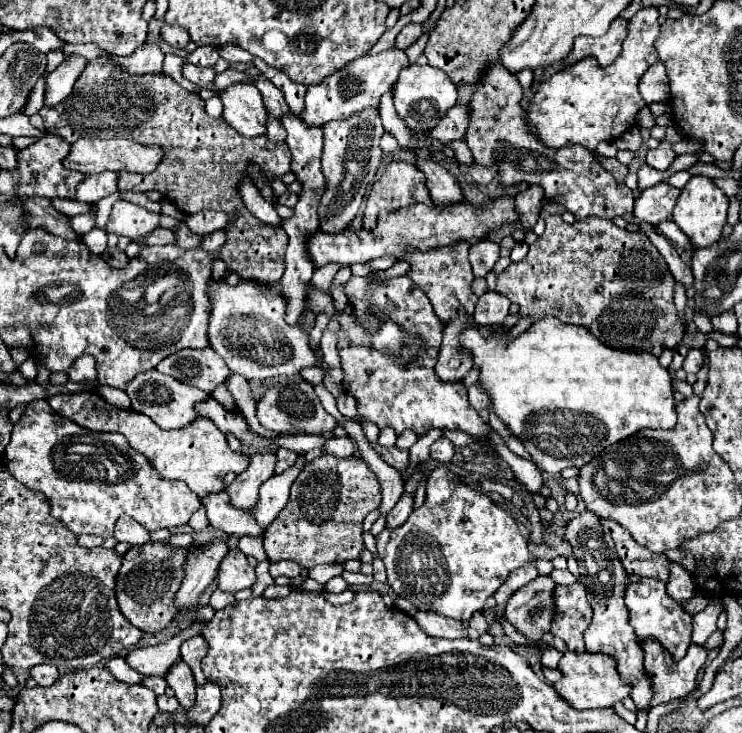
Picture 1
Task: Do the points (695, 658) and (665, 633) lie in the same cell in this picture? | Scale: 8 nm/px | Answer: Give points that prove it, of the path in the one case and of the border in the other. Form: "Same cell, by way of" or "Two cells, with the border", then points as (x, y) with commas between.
Two cells, with the border (637, 638), (653, 637), (677, 660), (686, 656), (687, 648), (693, 643)

